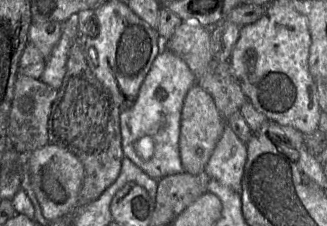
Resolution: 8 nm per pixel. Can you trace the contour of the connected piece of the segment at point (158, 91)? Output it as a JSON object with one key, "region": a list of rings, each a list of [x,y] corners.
{"region":[[[163,48],[153,61],[134,103],[128,109],[122,109],[120,131],[123,154],[153,179],[159,180],[162,177],[185,171],[179,150],[181,115],[185,96],[196,81],[196,77],[185,61]]]}

